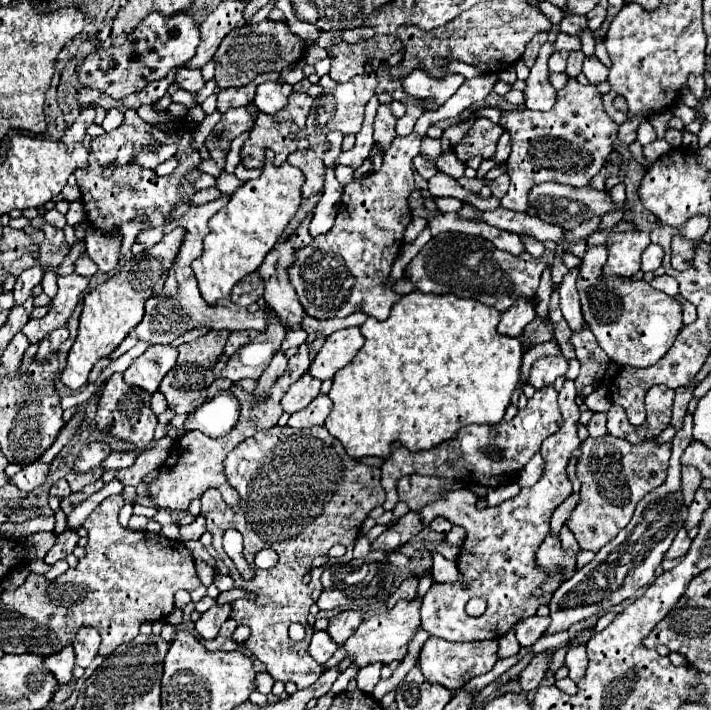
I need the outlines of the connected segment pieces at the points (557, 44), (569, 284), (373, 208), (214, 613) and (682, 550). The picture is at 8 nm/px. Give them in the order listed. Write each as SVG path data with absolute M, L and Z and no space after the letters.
M558 33L556 41L552 43L552 51L572 51L572 49L580 49L580 39L576 35L568 35L568 33Z
M578 267L570 269L570 271L564 275L564 279L562 279L562 283L560 283L560 289L558 289L562 315L564 315L564 319L568 321L570 329L574 329L574 331L578 331L578 329L582 327L582 323L584 323L582 311L580 311L578 293L576 293L576 275L578 275Z
M494 73L478 79L466 79L466 83L462 83L462 87L444 105L440 105L436 111L424 111L410 135L394 137L390 151L384 155L380 171L344 187L348 207L340 207L334 227L328 233L318 235L310 245L294 251L294 263L288 269L290 283L310 317L334 319L348 317L354 311L362 311L380 321L388 317L390 307L400 299L400 295L396 295L390 285L382 283L388 279L392 263L400 253L404 229L412 221L408 197L414 191L412 159L420 153L420 139L430 125L442 119L460 117L470 105L482 103L496 81L498 77Z
M216 603L212 609L202 613L200 619L194 623L198 635L204 639L214 639L218 635L220 625L230 617L230 611L232 611L232 607L228 603L224 603L224 605Z
M680 529L678 535L676 535L676 539L672 541L670 549L666 551L664 559L678 559L678 557L684 557L684 555L688 553L688 549L690 549L690 539L688 539L688 535L686 535L686 529Z

